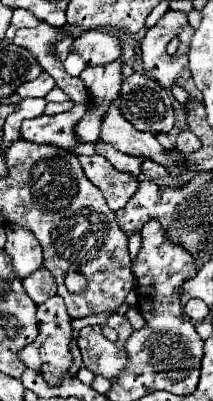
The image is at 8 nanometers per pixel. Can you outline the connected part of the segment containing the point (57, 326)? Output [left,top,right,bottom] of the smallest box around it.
[19,295,79,385]

